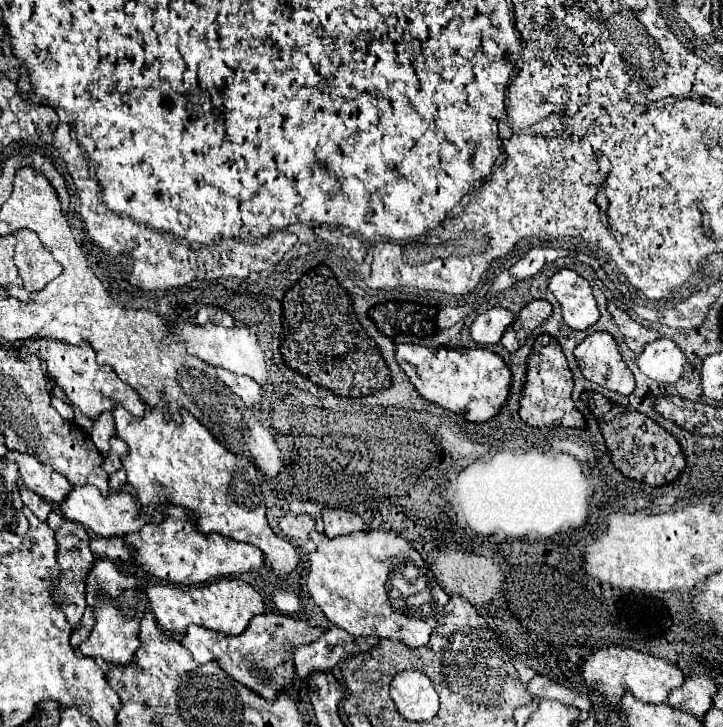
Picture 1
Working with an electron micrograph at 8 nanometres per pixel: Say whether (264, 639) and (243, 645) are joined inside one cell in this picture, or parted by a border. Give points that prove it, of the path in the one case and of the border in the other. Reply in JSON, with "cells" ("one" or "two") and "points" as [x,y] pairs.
{"cells":"one","points":[[253,643]]}

